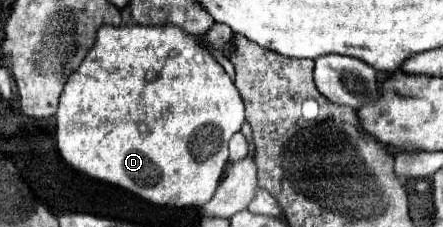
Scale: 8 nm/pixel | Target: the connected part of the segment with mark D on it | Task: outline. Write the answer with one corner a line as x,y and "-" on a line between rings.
102,25
96,33
96,41
94,41
92,49
86,53
80,67
72,75
68,75
68,79
64,83
58,113
56,113
56,143
58,143
58,151
64,157
64,161
68,165
72,165
76,171
80,171
92,179
100,179
104,183
122,187
154,205
202,209
216,193
216,187
224,173
224,165
228,161
228,141
234,133
238,133
242,129
242,123
244,123
244,101
242,101
232,77
224,71
224,67
206,49
202,49
194,41
192,35
184,33
180,27
174,27
174,25
160,25
160,27

